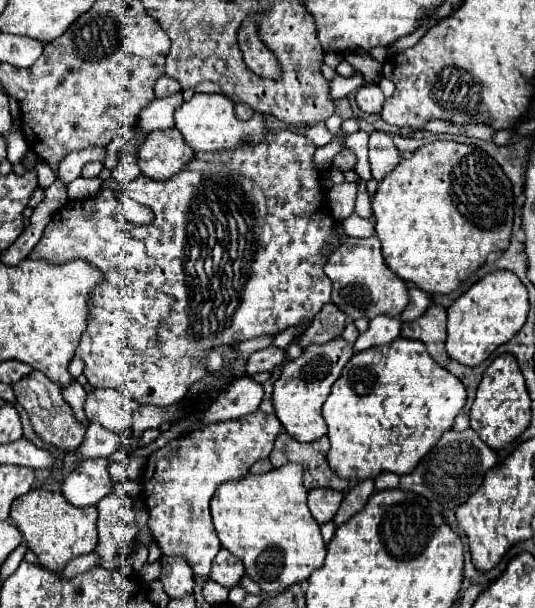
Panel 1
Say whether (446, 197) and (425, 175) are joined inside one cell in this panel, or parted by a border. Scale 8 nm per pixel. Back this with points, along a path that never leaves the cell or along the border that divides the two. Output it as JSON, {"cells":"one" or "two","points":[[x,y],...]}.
{"cells":"one","points":[[436,185]]}

